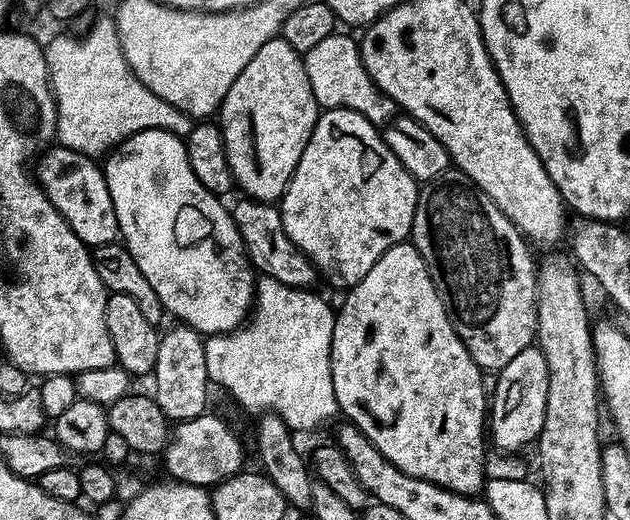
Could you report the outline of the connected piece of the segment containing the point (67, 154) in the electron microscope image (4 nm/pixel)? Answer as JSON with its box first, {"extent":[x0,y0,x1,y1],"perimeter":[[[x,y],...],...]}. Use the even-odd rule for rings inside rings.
{"extent":[35,147,118,249],"perimeter":[[[50,147],[36,161],[35,179],[47,194],[51,206],[63,214],[71,230],[75,230],[77,237],[90,249],[118,239],[115,202],[111,202],[111,190],[107,190],[105,169],[94,157],[84,156],[70,148]]]}

